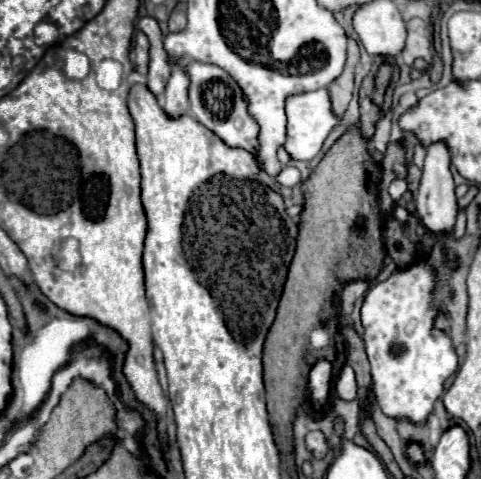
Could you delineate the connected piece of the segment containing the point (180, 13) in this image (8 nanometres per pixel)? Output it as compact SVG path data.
M180 3L170 15L170 33L178 33L186 29L186 5Z

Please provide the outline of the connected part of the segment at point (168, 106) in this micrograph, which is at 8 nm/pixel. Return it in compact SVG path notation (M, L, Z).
M174 61L172 63L172 75L168 79L166 91L164 91L164 103L162 109L170 115L170 117L178 117L190 111L190 103L188 103L188 85L190 79L186 75L186 61Z

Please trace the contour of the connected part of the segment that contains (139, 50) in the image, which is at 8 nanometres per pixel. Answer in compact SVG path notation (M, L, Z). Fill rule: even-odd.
M140 31L136 35L136 45L134 45L134 67L140 75L148 73L148 39Z

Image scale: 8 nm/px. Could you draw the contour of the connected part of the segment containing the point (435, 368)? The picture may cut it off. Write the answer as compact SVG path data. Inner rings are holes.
M416 263L408 269L398 269L390 275L390 279L376 283L364 297L362 305L362 325L364 325L364 343L366 353L372 367L374 379L374 399L384 415L396 421L408 421L412 425L424 427L428 415L434 411L436 399L444 391L446 379L456 371L458 357L454 353L450 335L434 327L434 317L438 311L446 311L434 295L434 277L428 263Z

